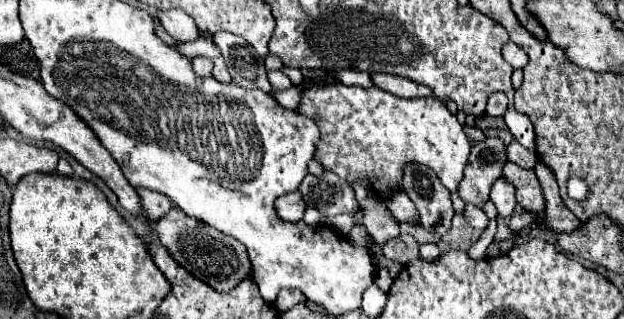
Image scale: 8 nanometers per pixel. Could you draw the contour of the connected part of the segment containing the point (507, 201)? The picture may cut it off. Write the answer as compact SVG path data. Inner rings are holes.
M498 178L490 190L490 202L496 206L498 216L508 218L514 208L516 208L516 198L514 198L514 186L510 182L504 182Z

